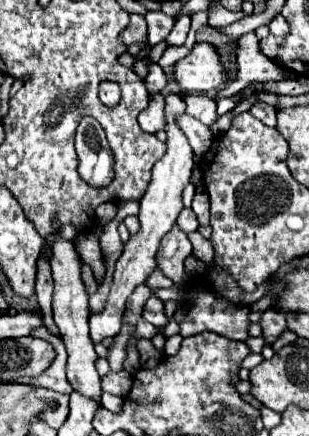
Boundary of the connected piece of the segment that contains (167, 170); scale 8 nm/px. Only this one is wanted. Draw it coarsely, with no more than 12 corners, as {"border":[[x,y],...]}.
{"border":[[166,97],[166,147],[140,199],[140,231],[114,265],[90,339],[120,333],[124,303],[154,271],[158,243],[184,209],[192,147]]}

